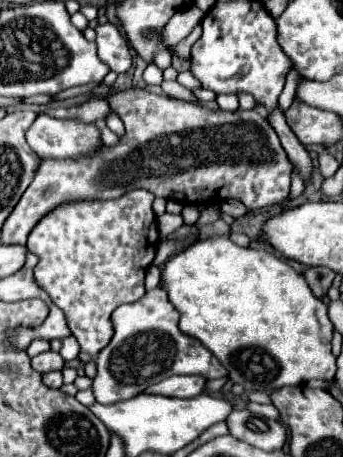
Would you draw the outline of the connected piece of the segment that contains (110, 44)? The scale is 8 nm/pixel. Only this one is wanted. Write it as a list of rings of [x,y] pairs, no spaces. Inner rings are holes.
[[[104,23],[96,27],[96,35],[100,61],[106,63],[116,73],[126,73],[132,65],[132,57],[128,51],[128,41],[120,33],[120,29],[110,23]]]

